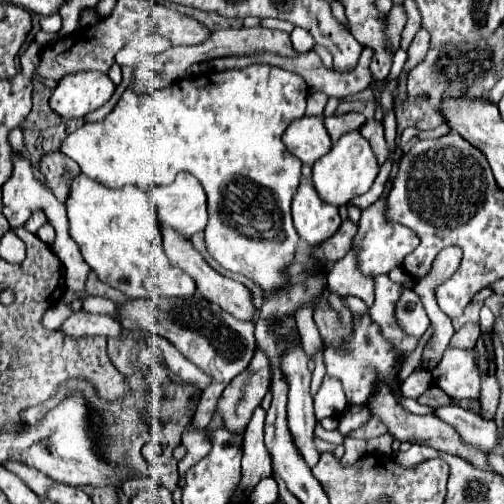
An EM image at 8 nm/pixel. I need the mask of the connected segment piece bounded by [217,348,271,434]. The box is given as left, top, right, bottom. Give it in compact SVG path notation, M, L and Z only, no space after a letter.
M255 350L249 366L231 380L219 400L219 416L233 434L243 434L255 408L271 388L271 362L263 350Z

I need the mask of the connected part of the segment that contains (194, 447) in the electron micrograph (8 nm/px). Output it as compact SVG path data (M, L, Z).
M185 428L183 432L183 446L187 448L187 456L179 462L179 486L185 486L185 474L191 466L195 466L201 458L205 458L211 452L211 440L207 430L193 430Z

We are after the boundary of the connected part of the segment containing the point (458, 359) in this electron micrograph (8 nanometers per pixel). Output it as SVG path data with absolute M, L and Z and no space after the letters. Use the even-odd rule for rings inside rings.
M447 348L432 375L435 386L451 400L479 400L481 396L481 372L475 350Z

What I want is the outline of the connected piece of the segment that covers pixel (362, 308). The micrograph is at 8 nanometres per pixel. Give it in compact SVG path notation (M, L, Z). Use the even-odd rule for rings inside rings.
M347 296L347 298L343 298L343 300L347 300L347 304L349 304L349 310L354 316L362 316L363 314L368 313L367 306L360 298Z

